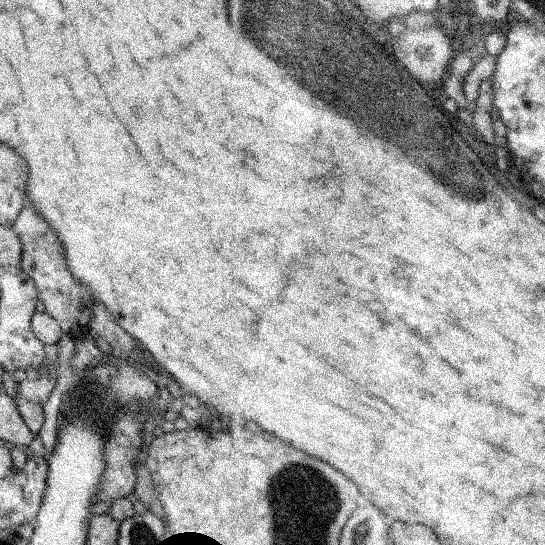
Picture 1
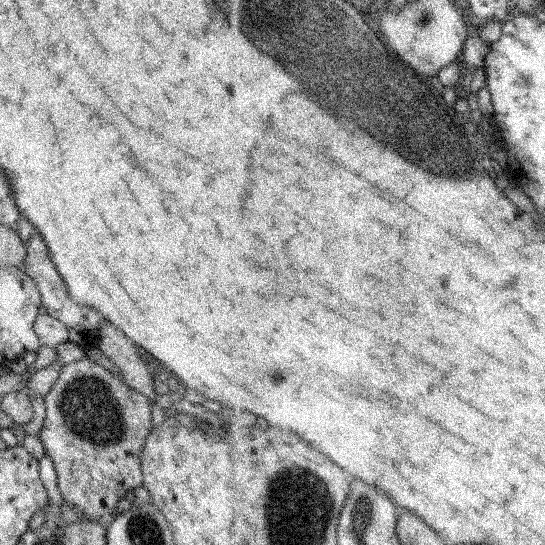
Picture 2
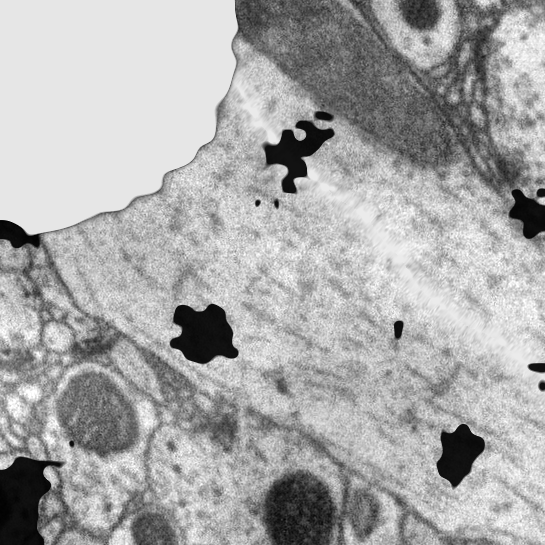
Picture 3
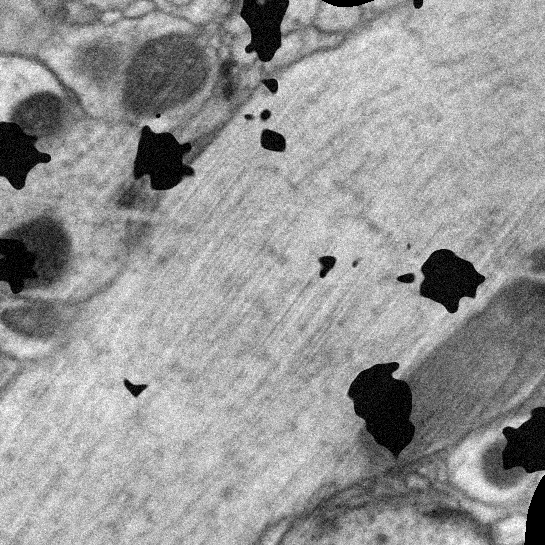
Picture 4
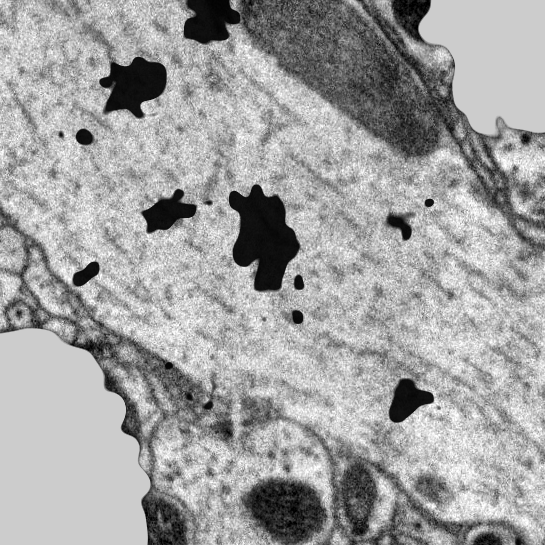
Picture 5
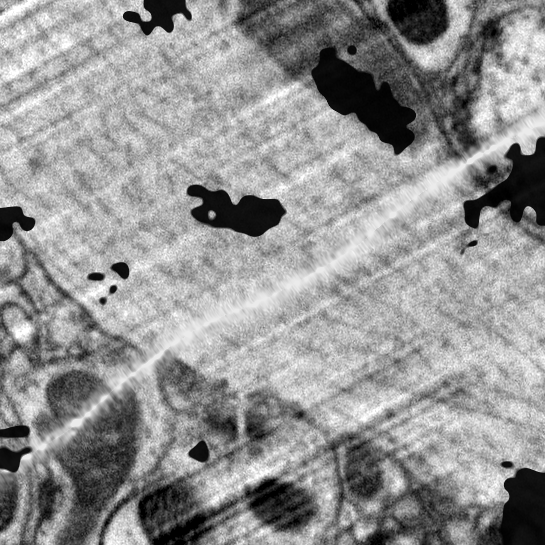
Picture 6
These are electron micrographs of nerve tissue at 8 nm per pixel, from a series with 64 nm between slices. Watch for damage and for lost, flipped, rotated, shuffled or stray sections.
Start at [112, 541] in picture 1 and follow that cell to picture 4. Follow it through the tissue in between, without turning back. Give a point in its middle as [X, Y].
[14, 22]

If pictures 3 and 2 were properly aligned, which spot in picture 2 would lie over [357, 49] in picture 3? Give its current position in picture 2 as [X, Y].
[361, 53]

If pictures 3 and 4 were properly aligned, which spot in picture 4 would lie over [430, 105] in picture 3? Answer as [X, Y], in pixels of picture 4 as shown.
[409, 457]

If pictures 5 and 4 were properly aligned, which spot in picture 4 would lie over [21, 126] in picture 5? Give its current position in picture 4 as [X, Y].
[456, 47]

